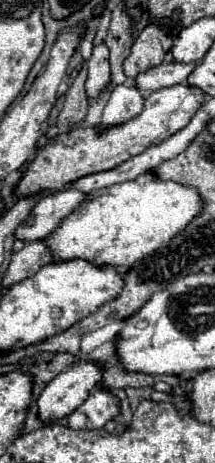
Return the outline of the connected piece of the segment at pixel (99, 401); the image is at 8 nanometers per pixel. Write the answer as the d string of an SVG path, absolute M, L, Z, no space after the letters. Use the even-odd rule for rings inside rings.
M94 389L92 395L74 411L68 415L68 427L70 429L102 429L106 421L116 417L120 413L120 401L118 397L110 395L108 389Z

